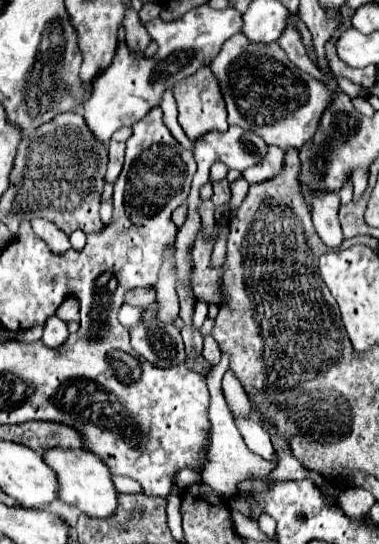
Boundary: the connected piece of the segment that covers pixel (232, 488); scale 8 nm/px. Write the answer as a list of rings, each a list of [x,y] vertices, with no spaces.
[[[223,353],[219,365],[215,365],[209,375],[207,375],[207,385],[209,385],[209,395],[211,395],[211,403],[209,403],[209,421],[211,421],[211,447],[207,453],[207,463],[205,463],[205,471],[203,471],[203,481],[209,483],[211,488],[221,495],[223,498],[230,498],[239,491],[239,485],[251,479],[261,479],[265,477],[269,471],[273,471],[277,467],[275,461],[266,461],[259,455],[249,451],[235,421],[233,421],[233,413],[229,411],[223,391],[221,391],[221,379],[223,373],[229,369],[229,355]]]

